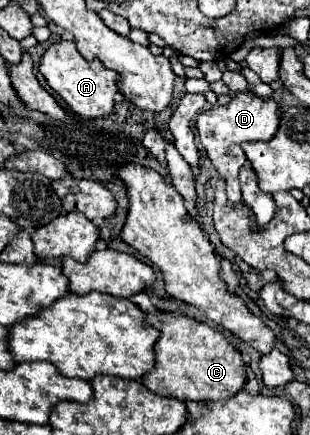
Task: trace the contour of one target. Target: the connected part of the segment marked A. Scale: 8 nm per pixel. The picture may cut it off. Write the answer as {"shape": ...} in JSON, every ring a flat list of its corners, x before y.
{"shape":[[56,41,52,43,40,59,38,71,44,75,48,85,66,101,74,115,84,119,100,119,114,111,114,95,118,93,120,73,104,69,100,61,86,61,74,41]]}

